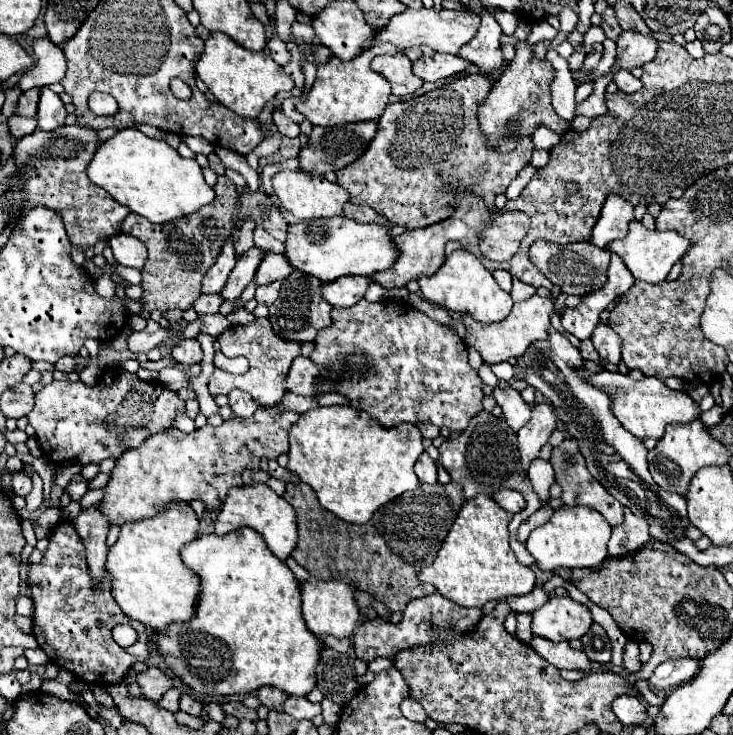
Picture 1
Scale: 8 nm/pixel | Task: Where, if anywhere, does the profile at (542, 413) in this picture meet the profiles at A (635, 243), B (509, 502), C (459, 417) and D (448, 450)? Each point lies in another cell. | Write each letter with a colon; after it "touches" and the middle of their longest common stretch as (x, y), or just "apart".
A: apart
B: apart
C: apart
D: touches (519, 452)

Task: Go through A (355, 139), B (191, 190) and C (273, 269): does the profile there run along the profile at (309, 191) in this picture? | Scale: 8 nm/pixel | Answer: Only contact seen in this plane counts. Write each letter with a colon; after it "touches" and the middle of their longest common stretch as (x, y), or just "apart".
A: touches (309, 172)
B: apart
C: apart

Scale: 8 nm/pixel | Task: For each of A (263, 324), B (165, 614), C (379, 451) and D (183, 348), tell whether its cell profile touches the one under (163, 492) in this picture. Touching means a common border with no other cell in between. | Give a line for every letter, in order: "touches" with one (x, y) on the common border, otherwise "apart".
A: touches (269, 406)
B: touches (157, 512)
C: touches (288, 433)
D: apart

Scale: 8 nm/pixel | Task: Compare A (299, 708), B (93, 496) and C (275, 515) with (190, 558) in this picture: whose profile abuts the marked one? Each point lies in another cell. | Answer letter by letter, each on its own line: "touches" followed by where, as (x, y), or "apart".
A: touches (297, 696)
B: apart
C: touches (255, 531)

